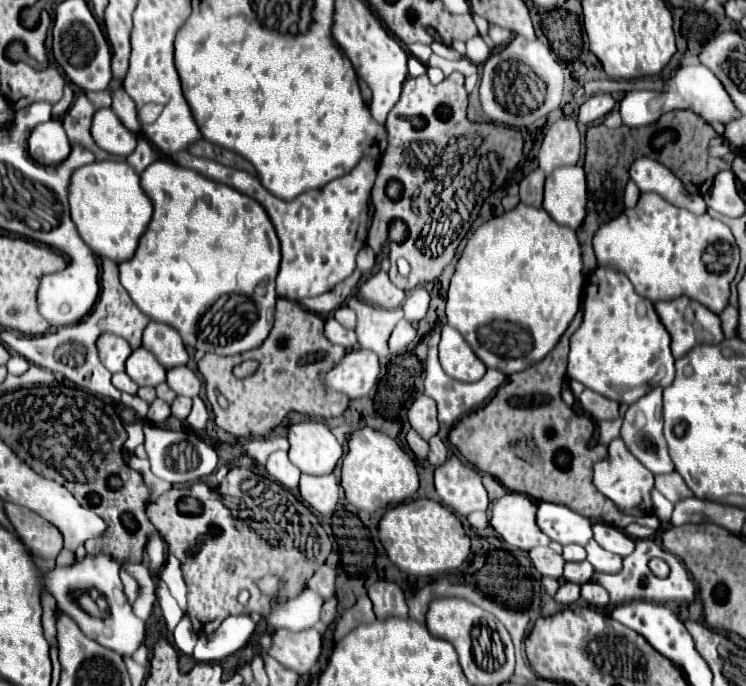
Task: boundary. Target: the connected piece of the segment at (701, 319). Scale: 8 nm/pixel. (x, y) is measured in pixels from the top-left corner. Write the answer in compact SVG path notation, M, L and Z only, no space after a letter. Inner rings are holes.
M678 297L672 301L656 301L654 309L672 337L672 353L676 359L696 345L716 345L724 341L718 315L694 303L694 299Z

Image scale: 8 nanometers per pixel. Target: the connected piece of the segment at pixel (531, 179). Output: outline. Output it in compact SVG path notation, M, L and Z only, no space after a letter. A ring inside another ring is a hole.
M534 169L520 181L520 201L526 205L542 207L542 193L544 193L544 171Z

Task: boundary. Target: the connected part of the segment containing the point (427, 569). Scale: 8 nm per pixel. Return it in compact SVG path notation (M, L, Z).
M414 499L388 509L378 523L378 537L388 559L408 575L432 577L456 569L470 553L470 539L464 533L460 519L442 503L432 499Z

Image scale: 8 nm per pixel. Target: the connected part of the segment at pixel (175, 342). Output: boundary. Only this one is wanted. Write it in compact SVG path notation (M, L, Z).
M150 321L142 335L142 347L156 355L156 359L162 363L162 367L178 367L188 363L188 353L184 349L184 343L174 327L158 321Z

